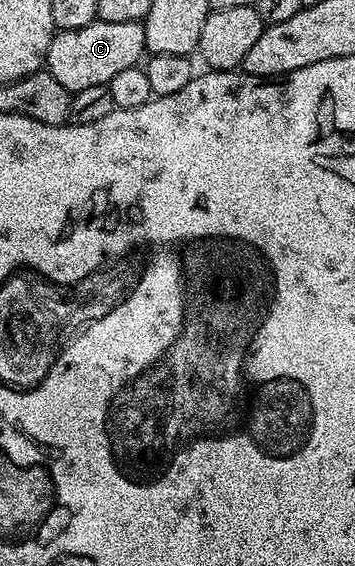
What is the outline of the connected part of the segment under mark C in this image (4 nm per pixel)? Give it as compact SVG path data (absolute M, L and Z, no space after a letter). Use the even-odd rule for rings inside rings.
M96 20L88 27L80 27L76 31L55 32L46 52L44 69L52 75L52 79L56 79L56 83L60 83L60 87L73 95L88 87L109 85L112 75L138 65L145 53L143 22L108 23Z

